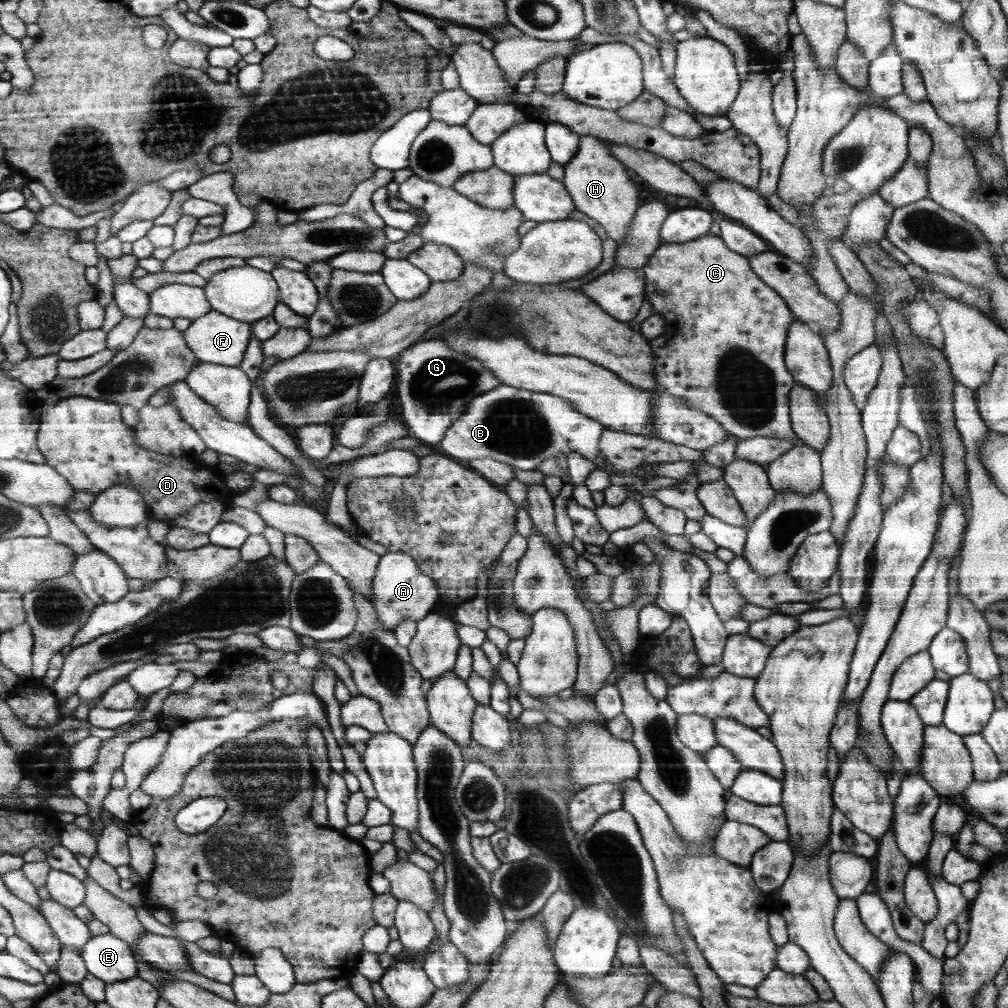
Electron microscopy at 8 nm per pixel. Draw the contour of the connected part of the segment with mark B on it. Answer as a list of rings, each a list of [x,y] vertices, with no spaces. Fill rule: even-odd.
[[[508,385],[491,389],[483,395],[477,395],[468,412],[464,412],[456,424],[452,423],[452,428],[447,428],[448,436],[443,436],[444,444],[440,444],[446,455],[461,459],[462,462],[494,459],[520,470],[537,470],[540,463],[551,456],[577,452],[596,465],[598,470],[622,475],[617,470],[609,470],[607,460],[599,451],[599,440],[606,426],[580,413],[572,406],[572,402]]]

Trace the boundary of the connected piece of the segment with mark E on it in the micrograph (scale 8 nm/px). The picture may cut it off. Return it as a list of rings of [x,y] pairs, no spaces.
[[[114,933],[93,935],[91,942],[85,946],[83,957],[86,959],[87,967],[91,974],[105,980],[108,983],[128,980],[139,976],[139,960],[136,958],[135,949],[123,938]]]

